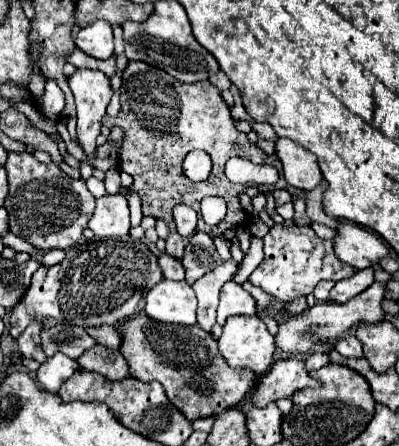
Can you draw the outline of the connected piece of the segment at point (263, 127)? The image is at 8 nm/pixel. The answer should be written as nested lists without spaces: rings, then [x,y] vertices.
[[[251,119],[249,123],[251,123],[253,131],[255,131],[261,139],[273,139],[273,141],[277,139],[277,133],[275,133],[267,123],[257,123],[257,121],[253,121],[253,119]]]

